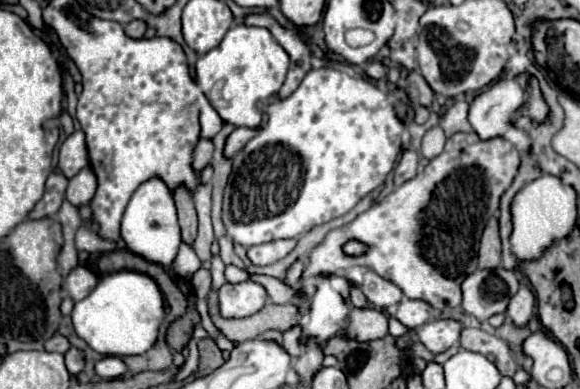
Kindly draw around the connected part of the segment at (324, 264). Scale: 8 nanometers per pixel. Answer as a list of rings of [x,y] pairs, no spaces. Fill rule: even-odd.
[[[473,131],[451,135],[445,143],[443,153],[433,157],[425,165],[423,173],[417,173],[413,179],[405,181],[399,189],[395,189],[381,201],[373,203],[365,213],[357,215],[355,221],[329,231],[325,239],[311,249],[301,281],[313,275],[337,273],[341,269],[361,265],[373,269],[383,279],[395,283],[409,299],[425,299],[439,311],[443,311],[445,307],[461,305],[461,283],[469,273],[477,271],[477,249],[485,223],[497,213],[499,199],[513,183],[519,171],[519,163],[521,159],[513,143],[501,137],[481,141],[479,135]],[[347,241],[361,241],[367,247],[367,251],[355,257],[347,255],[343,251],[343,245]]]

